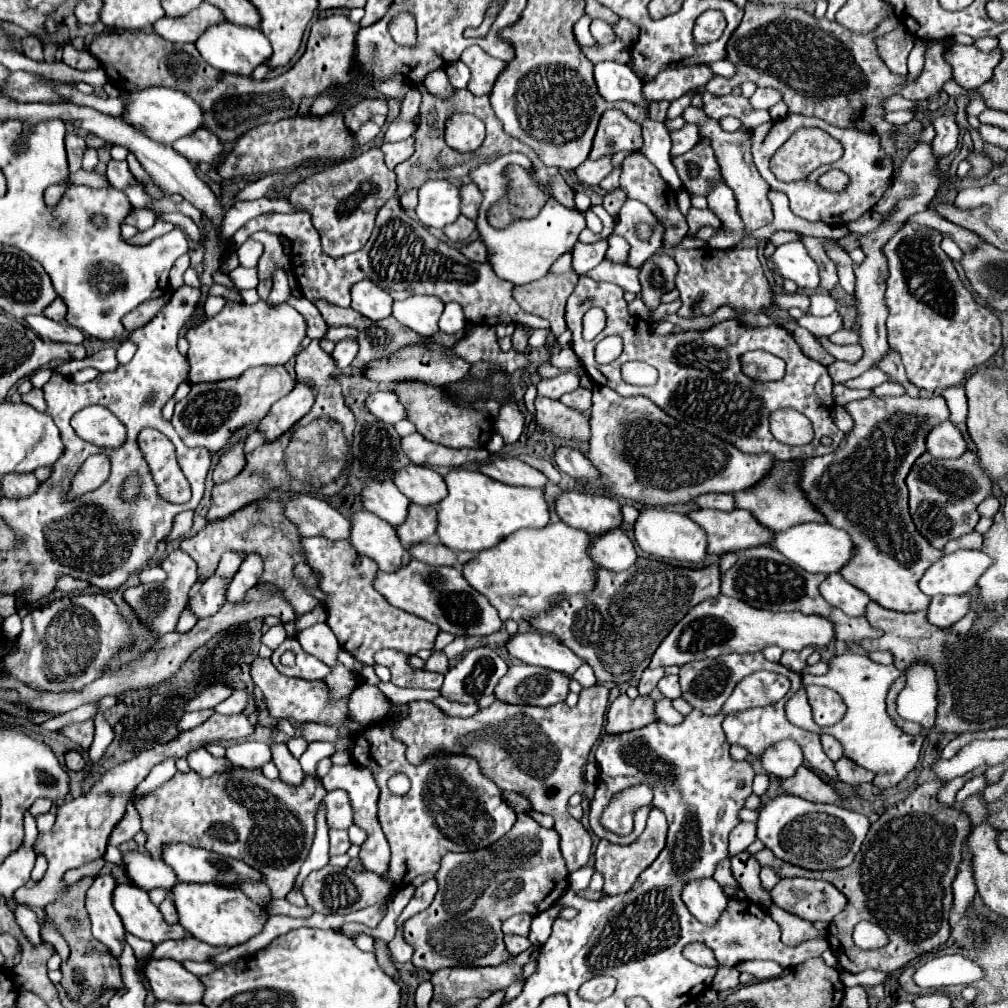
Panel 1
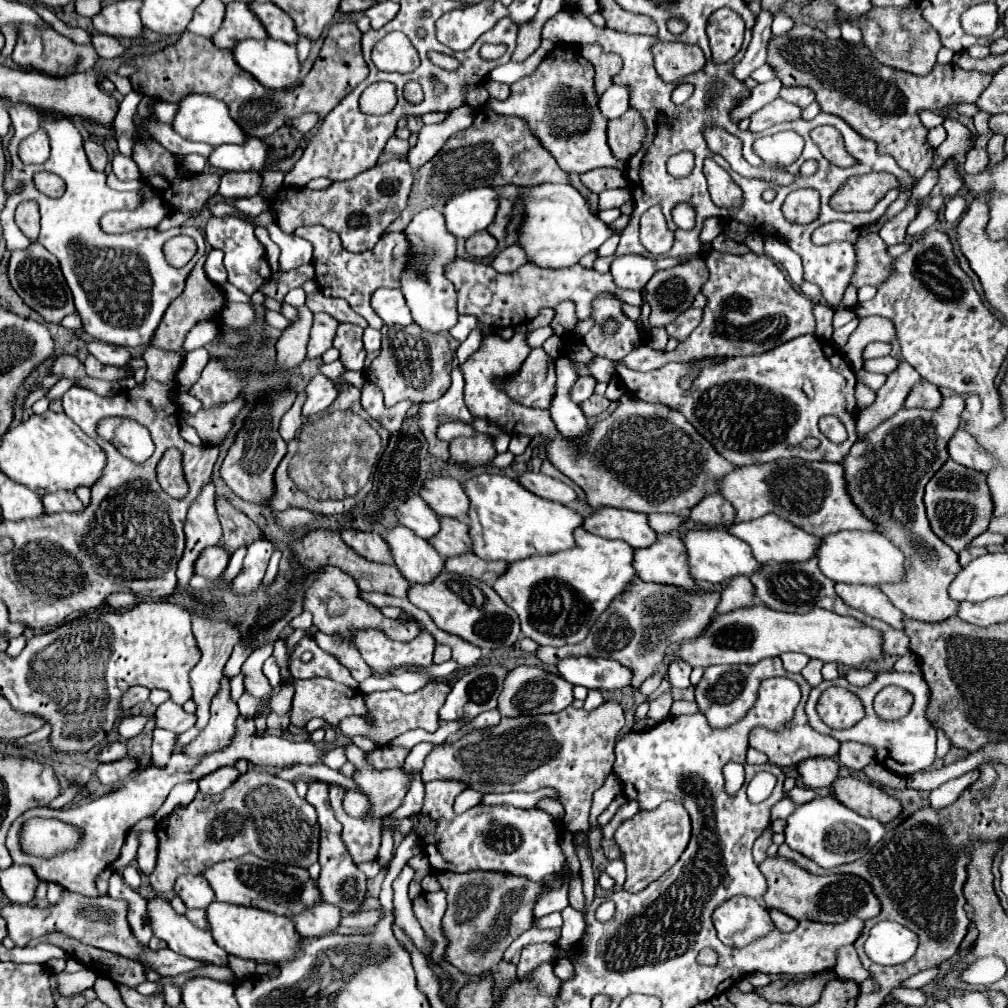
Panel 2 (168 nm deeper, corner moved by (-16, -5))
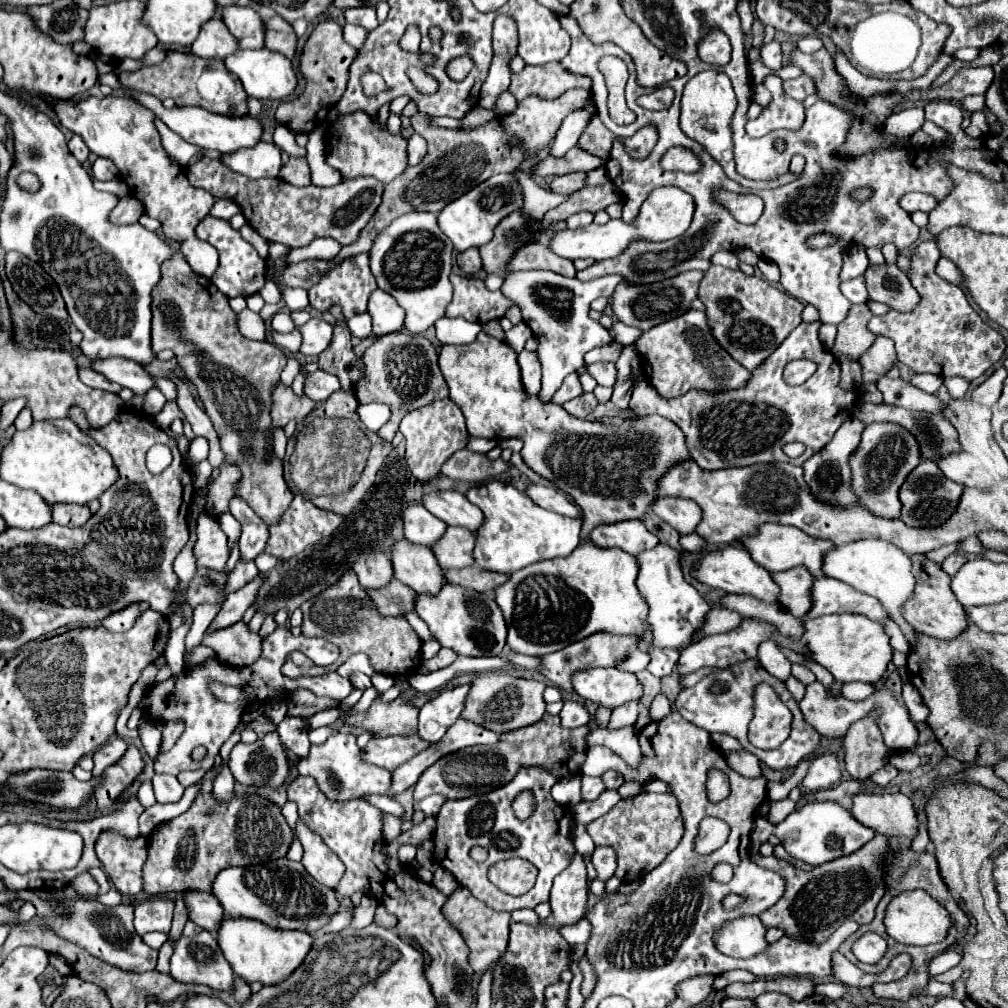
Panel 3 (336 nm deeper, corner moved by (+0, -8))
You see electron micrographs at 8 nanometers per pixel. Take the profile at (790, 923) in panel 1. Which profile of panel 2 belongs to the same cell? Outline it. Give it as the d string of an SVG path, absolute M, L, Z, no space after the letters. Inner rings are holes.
M846 946L844 950L840 950L840 958L836 964L836 974L842 980L852 980L856 984L862 984L866 978L870 978L870 972L862 966L854 946Z

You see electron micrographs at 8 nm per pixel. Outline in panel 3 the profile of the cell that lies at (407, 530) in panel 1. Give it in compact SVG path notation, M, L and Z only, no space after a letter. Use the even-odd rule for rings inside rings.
M448 527L448 533L432 545L432 553L442 569L462 569L474 565L472 549L474 533L460 527Z

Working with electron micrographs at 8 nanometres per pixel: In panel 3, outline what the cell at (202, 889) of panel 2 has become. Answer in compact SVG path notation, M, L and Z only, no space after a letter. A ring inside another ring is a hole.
M184 891L184 899L186 899L186 909L188 909L190 921L194 921L202 929L214 933L224 917L224 911L222 911L220 903L216 901L216 897L212 893L204 893L204 891Z

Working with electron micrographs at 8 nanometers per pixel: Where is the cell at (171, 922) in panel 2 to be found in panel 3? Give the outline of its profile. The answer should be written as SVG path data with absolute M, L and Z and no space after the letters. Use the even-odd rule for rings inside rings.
M202 931L202 933L192 935L192 937L182 935L182 937L174 939L172 943L174 943L174 953L170 957L170 975L176 981L202 983L202 985L208 985L210 989L216 989L216 991L226 991L232 987L234 971L228 965L228 961L224 959L224 955L216 943L216 937L212 933Z

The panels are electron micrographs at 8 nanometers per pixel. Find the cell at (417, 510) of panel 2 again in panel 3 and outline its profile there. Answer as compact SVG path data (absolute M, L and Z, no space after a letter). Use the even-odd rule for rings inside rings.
M414 503L402 511L402 521L404 521L404 537L410 543L420 543L420 545L428 545L428 547L434 545L448 527L444 521L430 515L418 503Z

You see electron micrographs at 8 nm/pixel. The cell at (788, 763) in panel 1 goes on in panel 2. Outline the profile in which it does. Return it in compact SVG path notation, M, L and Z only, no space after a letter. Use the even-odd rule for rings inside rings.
M808 758L798 764L798 774L808 788L830 786L840 776L840 764L834 758Z

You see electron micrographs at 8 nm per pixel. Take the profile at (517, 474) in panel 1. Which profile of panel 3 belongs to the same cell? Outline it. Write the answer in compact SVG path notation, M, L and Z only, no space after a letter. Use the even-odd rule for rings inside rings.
M532 483L532 485L528 485L526 493L536 505L540 505L548 511L554 511L554 513L560 513L566 517L580 517L580 509L560 489Z

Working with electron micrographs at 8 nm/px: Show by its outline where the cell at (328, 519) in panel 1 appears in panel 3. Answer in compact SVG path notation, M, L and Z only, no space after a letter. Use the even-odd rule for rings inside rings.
M360 553L352 569L364 587L380 589L392 579L392 561L384 553Z

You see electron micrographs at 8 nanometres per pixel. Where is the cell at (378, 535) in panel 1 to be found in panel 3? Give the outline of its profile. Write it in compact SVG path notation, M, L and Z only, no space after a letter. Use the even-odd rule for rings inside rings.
M406 539L396 541L392 545L392 567L394 577L416 593L436 595L444 583L442 569L426 545L412 545Z

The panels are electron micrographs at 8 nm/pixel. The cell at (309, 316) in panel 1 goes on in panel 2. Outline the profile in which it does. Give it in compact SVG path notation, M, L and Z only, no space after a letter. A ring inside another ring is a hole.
M340 324L336 338L334 338L334 348L340 350L340 362L346 370L362 370L364 368L364 358L366 350L362 344L362 332L364 328L356 324Z

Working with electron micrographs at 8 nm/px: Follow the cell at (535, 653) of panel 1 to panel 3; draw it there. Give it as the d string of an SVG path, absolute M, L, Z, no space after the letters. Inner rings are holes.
M616 667L602 669L582 669L572 675L572 687L582 699L590 699L598 705L618 707L626 701L638 701L642 695L642 685L632 673L620 671Z

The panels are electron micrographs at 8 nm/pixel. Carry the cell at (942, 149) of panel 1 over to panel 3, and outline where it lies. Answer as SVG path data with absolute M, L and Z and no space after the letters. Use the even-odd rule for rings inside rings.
M906 193L900 199L900 207L906 213L914 213L914 211L932 211L936 207L936 197L928 197L928 193Z

